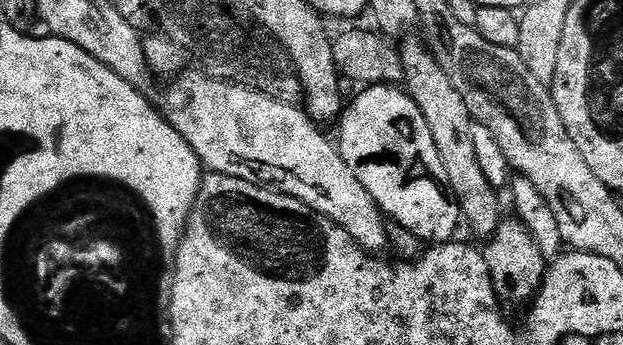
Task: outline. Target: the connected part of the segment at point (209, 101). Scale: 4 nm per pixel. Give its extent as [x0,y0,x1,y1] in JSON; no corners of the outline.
[156,71,388,255]

